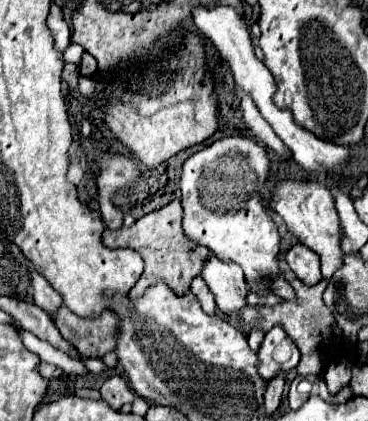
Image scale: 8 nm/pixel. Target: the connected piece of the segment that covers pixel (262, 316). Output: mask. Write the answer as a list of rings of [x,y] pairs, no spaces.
[[[281,262],[283,266],[283,274],[285,278],[291,282],[291,286],[295,288],[295,294],[297,294],[297,300],[295,302],[283,302],[279,306],[247,306],[241,314],[241,320],[245,322],[245,332],[249,332],[253,326],[259,326],[263,332],[267,332],[271,326],[275,324],[281,324],[283,330],[293,338],[293,342],[299,346],[301,350],[301,360],[297,364],[297,372],[301,376],[309,376],[309,374],[323,374],[323,368],[325,368],[325,362],[323,362],[323,344],[333,344],[333,336],[335,336],[335,342],[341,340],[341,330],[337,328],[335,320],[333,320],[333,314],[325,308],[323,304],[323,290],[327,288],[327,280],[323,278],[321,282],[317,282],[315,286],[307,286],[305,282],[301,282],[287,266],[285,262]]]

